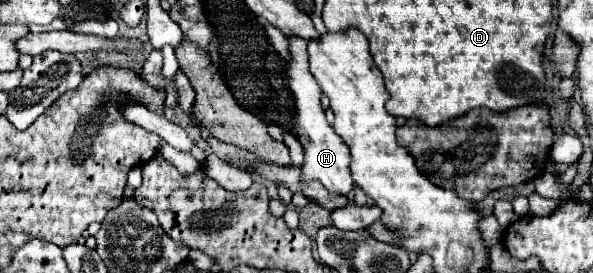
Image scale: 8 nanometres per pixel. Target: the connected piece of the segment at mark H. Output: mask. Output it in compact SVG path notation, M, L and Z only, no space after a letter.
M290 37L290 53L292 63L288 67L288 79L290 89L296 99L296 133L304 147L306 161L302 165L302 177L304 179L318 179L328 191L348 195L354 189L354 181L350 177L350 151L342 137L328 125L324 109L320 105L320 87L312 73L308 71L308 53L306 53L306 39Z

